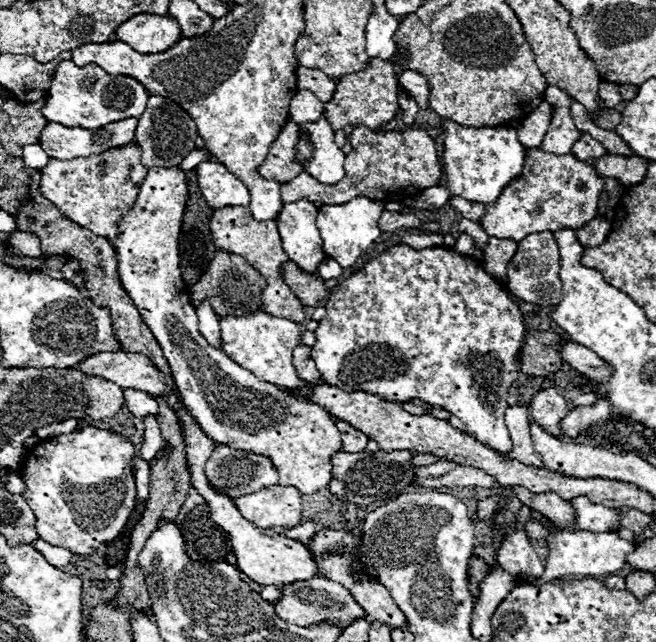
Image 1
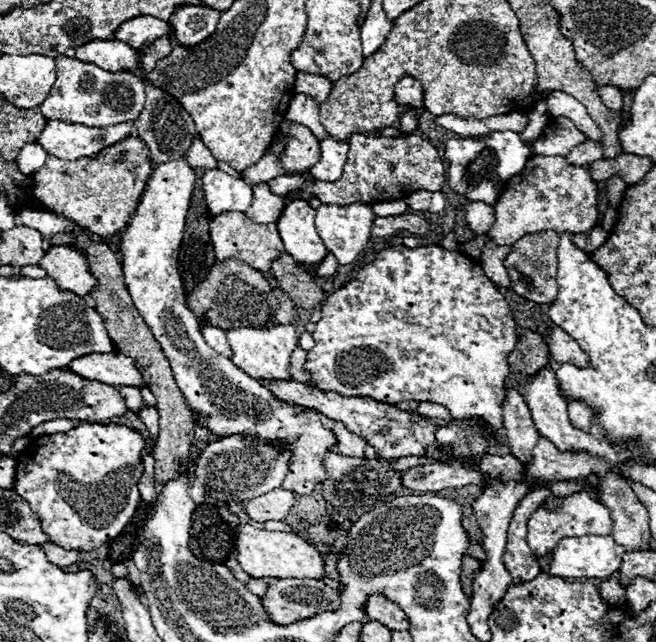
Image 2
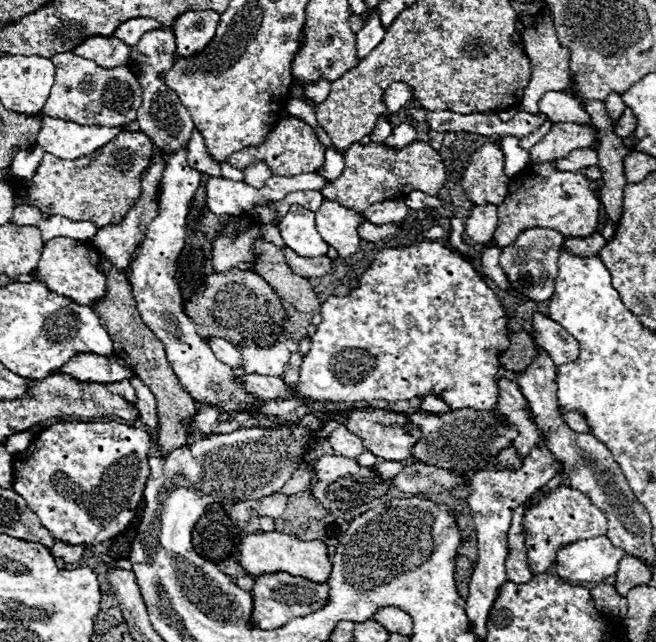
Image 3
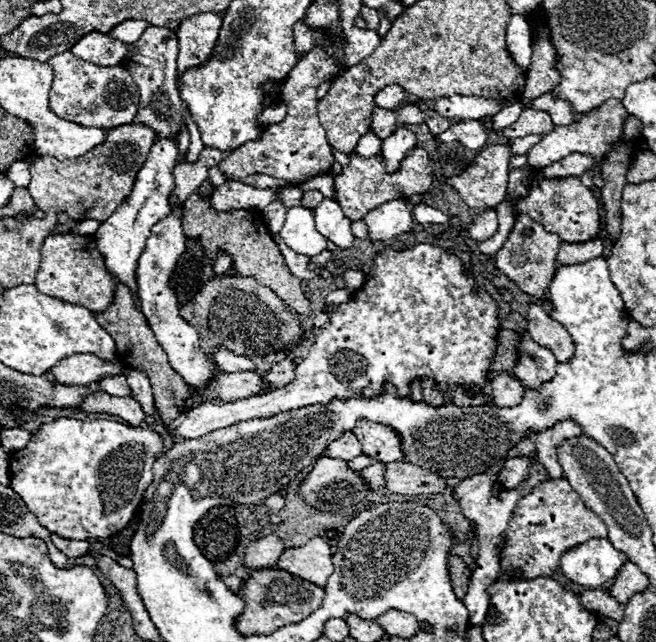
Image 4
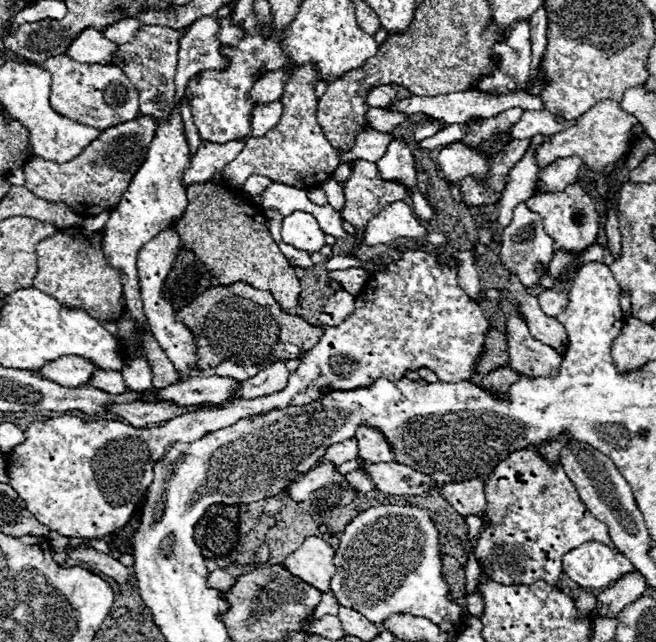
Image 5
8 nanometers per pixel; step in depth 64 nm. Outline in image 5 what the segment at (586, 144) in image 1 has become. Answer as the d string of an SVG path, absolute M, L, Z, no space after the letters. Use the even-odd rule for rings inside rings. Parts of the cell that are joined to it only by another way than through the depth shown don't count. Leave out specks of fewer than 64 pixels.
M560 158L548 168L542 168L538 174L536 190L544 188L546 192L562 192L568 184L578 180L578 170L582 168L582 160L574 158Z

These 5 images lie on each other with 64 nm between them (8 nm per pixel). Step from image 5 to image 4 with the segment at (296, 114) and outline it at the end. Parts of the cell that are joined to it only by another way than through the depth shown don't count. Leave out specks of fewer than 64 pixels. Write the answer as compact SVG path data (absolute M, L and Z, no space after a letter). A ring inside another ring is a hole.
M314 48L306 58L300 58L298 64L290 70L286 82L282 84L282 102L286 104L286 118L274 126L270 126L258 140L250 140L242 144L232 156L228 156L220 170L224 172L226 180L242 182L250 174L268 174L272 178L302 184L314 176L326 176L334 164L332 146L326 140L326 132L316 118L316 88L324 80L340 74L344 64L336 64L336 60L326 60L320 48Z

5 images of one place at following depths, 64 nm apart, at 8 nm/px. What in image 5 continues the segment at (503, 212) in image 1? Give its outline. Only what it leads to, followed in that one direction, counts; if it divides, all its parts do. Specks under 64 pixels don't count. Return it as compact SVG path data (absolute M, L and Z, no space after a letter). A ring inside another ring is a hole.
M570 184L564 192L558 194L534 194L526 200L532 212L538 212L544 220L544 228L554 240L554 252L582 252L596 242L598 234L598 214L592 204L592 198L578 186Z

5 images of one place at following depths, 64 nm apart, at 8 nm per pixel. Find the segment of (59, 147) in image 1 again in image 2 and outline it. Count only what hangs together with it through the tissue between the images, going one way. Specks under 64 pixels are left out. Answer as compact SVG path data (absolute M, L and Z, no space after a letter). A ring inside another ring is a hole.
M48 120L38 144L52 156L64 160L78 160L94 156L102 148L116 144L130 136L132 122L122 122L106 128L88 128L82 124L66 124L62 120Z

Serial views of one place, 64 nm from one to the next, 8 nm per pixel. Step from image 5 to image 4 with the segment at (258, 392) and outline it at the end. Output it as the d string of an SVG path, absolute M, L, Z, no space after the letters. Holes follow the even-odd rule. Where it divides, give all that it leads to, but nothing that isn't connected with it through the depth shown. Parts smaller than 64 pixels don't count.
M284 358L282 362L274 362L270 372L268 374L262 374L262 380L268 384L270 390L276 390L276 388L284 388L286 384L290 384L290 380L294 378L294 364L292 364L292 358Z

